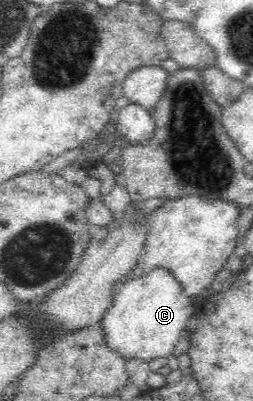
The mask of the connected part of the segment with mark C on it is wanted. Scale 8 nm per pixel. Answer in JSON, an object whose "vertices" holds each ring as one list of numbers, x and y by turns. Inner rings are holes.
{"vertices":[[156,266,146,276,130,278,117,287,112,306,106,310,100,324,105,326,110,348,117,350,125,361,138,357,150,362,172,354,182,333,188,330,188,319,195,313,192,298,173,272,167,266]]}

